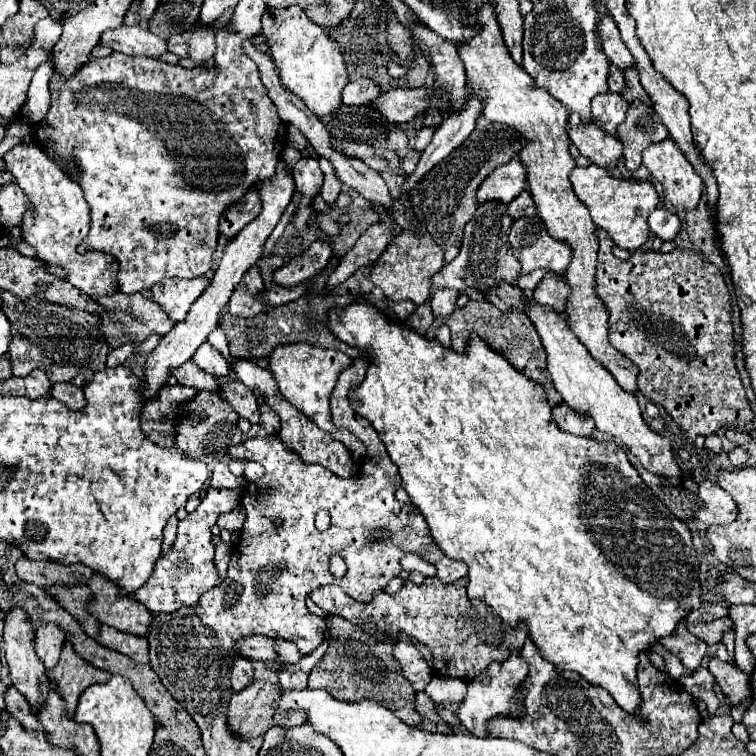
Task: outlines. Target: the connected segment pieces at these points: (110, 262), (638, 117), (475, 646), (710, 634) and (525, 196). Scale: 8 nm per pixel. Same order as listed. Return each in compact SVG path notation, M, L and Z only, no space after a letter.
M20 144L4 154L4 160L8 170L16 178L16 184L30 200L32 208L28 208L28 212L24 214L22 236L38 252L38 258L62 266L68 272L68 282L88 296L112 296L114 292L118 292L118 262L114 256L100 252L76 252L82 236L86 236L90 230L90 208L84 200L82 188L68 176L64 176L58 164L36 144Z
M634 100L626 112L626 120L618 126L618 136L624 146L626 168L634 172L642 164L642 150L654 142L666 140L668 130L652 106Z
M432 576L426 578L422 584L404 582L398 594L376 592L370 604L360 604L352 600L344 590L330 584L324 588L316 588L312 592L312 600L328 614L342 616L350 622L352 622L352 610L362 610L362 614L368 614L378 626L378 630L382 628L382 632L388 632L388 636L394 642L398 640L400 634L406 634L412 640L418 640L420 644L430 648L434 670L438 676L472 680L480 676L488 668L488 664L504 662L512 652L520 652L520 648L528 638L528 628L526 624L510 628L484 602L480 600L470 602L468 596L458 596L460 594L458 589L466 589L468 583L467 577L453 584L444 584L436 576Z
M726 616L726 618L714 620L714 622L710 622L710 624L690 626L688 630L690 630L694 636L702 638L708 646L714 646L714 644L718 644L718 642L722 640L722 634L724 634L726 630L732 630L732 628L734 628L734 622L732 622L730 616Z
M526 190L520 196L516 196L516 200L512 200L508 204L508 216L512 220L518 220L522 216L534 216L534 214L536 214L536 206L532 202L530 192L526 192Z

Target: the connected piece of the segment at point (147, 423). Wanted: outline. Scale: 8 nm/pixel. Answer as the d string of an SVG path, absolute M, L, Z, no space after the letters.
M164 386L160 394L144 406L140 414L142 432L160 448L174 446L174 414L176 410L196 396L196 388L190 386Z

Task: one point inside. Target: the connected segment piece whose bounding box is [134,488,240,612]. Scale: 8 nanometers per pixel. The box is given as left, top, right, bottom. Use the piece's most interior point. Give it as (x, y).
(182, 576)

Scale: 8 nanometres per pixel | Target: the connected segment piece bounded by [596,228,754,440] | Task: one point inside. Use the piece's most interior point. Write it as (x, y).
(668, 313)

